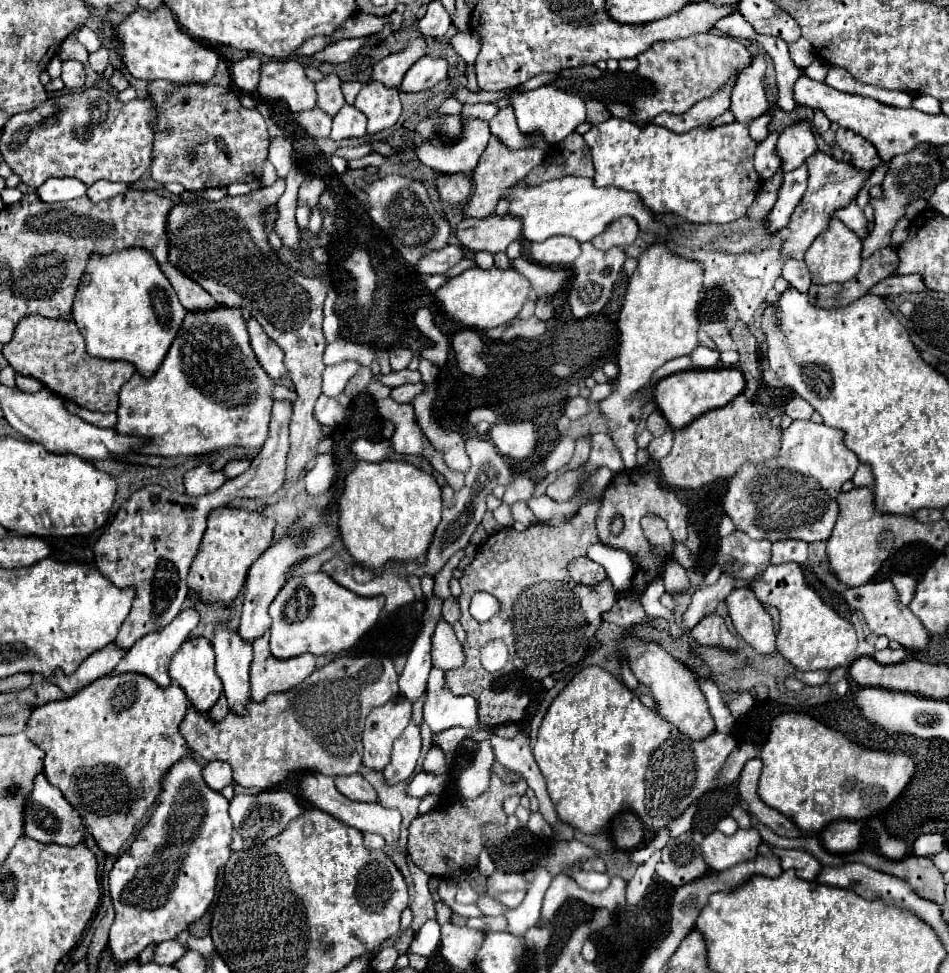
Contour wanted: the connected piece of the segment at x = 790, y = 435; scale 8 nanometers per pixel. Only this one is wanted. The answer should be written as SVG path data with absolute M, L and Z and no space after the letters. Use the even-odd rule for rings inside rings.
M794 421L782 433L782 447L778 457L760 463L744 465L734 479L728 481L728 493L724 499L724 511L732 517L738 531L744 531L752 539L800 539L800 541L826 541L832 535L834 523L838 519L838 493L846 481L854 477L860 465L856 453L852 453L844 443L844 433L826 425L816 425L812 421Z

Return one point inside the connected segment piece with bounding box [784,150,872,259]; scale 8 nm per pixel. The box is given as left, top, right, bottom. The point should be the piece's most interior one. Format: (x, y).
(832, 185)

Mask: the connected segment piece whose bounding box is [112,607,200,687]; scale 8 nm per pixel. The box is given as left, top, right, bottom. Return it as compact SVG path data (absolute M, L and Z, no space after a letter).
M194 607L180 611L180 613L172 619L172 623L168 623L166 627L162 627L162 629L158 629L158 631L154 631L154 633L144 635L142 639L138 639L138 641L132 645L132 649L128 651L128 657L122 657L120 665L116 665L116 671L112 671L112 673L118 675L118 673L126 673L126 671L132 673L132 671L134 671L134 673L148 675L148 677L154 679L160 687L168 687L168 685L172 683L172 679L170 679L170 675L168 675L168 661L170 661L172 653L178 649L180 641L186 641L186 639L188 639L188 635L190 635L192 629L198 625L198 621L200 621L200 615L198 615L198 611L196 611Z

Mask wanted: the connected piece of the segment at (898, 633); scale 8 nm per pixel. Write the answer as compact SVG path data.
M890 579L872 581L860 587L850 587L844 591L844 599L852 609L864 615L864 621L876 635L886 635L888 639L894 639L908 649L924 649L928 645L928 631L924 629L920 619L916 619L914 613L906 605L900 603L898 591Z

